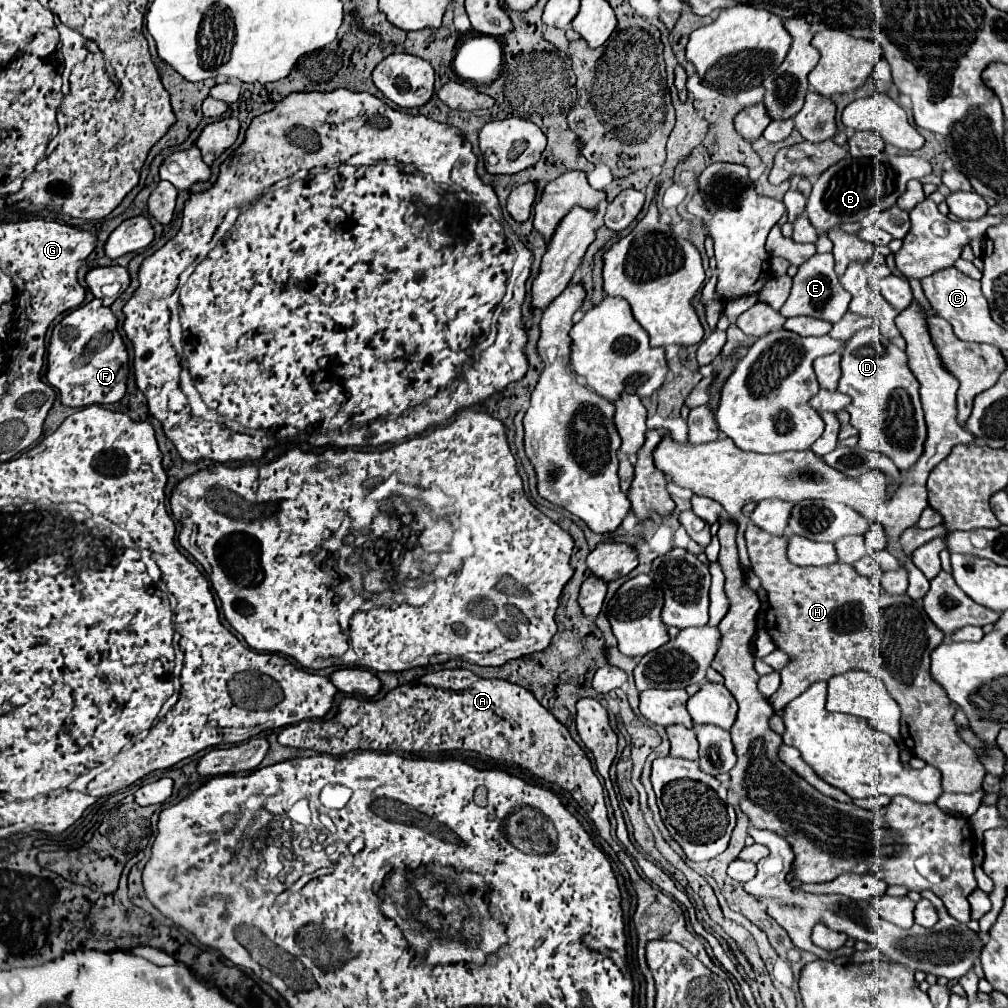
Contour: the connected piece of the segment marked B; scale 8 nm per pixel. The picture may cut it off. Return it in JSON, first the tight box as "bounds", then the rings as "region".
{"bounds":[806,152,930,232],"region":[[[884,152],[876,158],[846,156],[838,164],[830,166],[824,174],[820,174],[820,178],[814,182],[806,204],[808,220],[818,232],[828,232],[832,226],[840,226],[846,222],[860,222],[870,212],[894,206],[896,200],[904,194],[908,180],[928,176],[930,172],[930,162],[914,154],[892,156]]]}

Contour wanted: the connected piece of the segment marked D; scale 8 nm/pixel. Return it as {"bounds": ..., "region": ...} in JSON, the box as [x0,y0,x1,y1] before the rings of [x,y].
{"bounds":[838,328,926,470],"region":[[[864,328],[856,332],[842,350],[842,376],[838,382],[838,390],[852,398],[846,412],[850,414],[850,424],[860,430],[858,446],[864,450],[876,450],[886,454],[900,470],[908,470],[922,456],[924,440],[926,440],[926,422],[924,410],[918,396],[918,382],[908,368],[906,354],[896,344],[886,340],[878,328]]]}

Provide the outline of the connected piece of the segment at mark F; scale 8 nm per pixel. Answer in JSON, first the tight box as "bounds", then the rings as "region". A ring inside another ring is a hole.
{"bounds":[48,300,130,408],"region":[[[102,300],[76,308],[66,314],[52,332],[48,346],[48,384],[60,392],[62,404],[82,408],[90,404],[112,404],[126,394],[126,378],[130,368],[126,344],[118,332],[118,320]]]}

